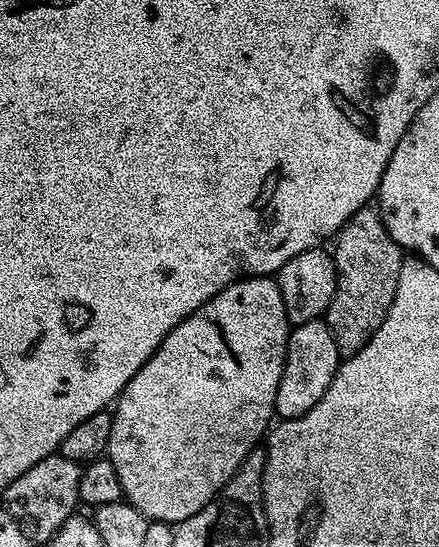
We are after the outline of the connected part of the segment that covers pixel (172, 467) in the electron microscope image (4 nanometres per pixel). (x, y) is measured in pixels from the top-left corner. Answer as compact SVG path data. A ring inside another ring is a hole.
M273 276L244 277L232 282L224 291L220 291L208 303L204 303L188 319L184 319L170 334L162 340L160 347L132 375L130 382L118 394L118 400L112 406L114 418L112 419L112 435L108 439L105 456L110 458L112 467L120 474L120 487L122 496L136 507L150 521L169 521L177 523L196 515L203 507L215 497L222 488L232 479L232 475L244 463L244 459L267 436L272 422L275 420L274 404L276 391L280 387L280 375L284 371L286 358L286 344L291 331L290 320L286 317L284 299L280 295L280 287Z

